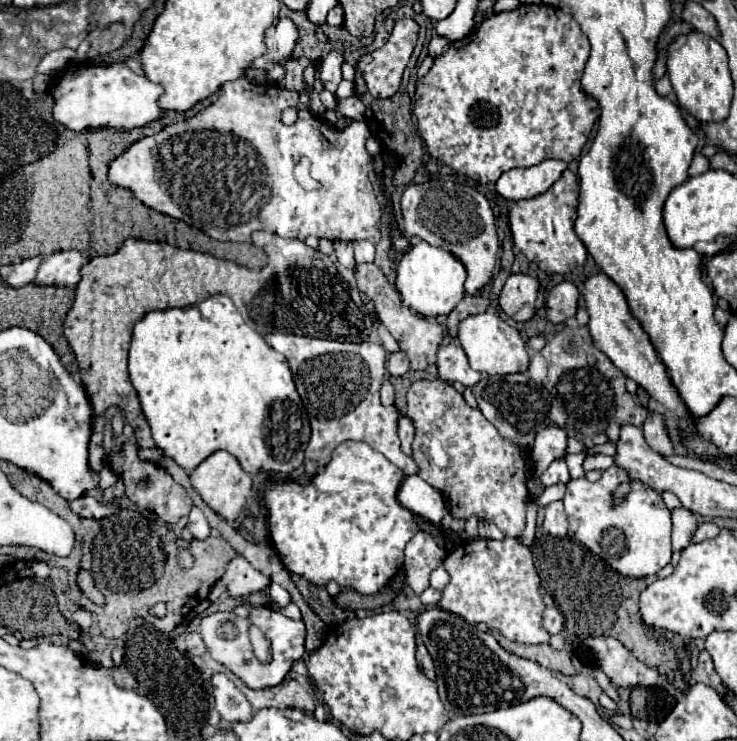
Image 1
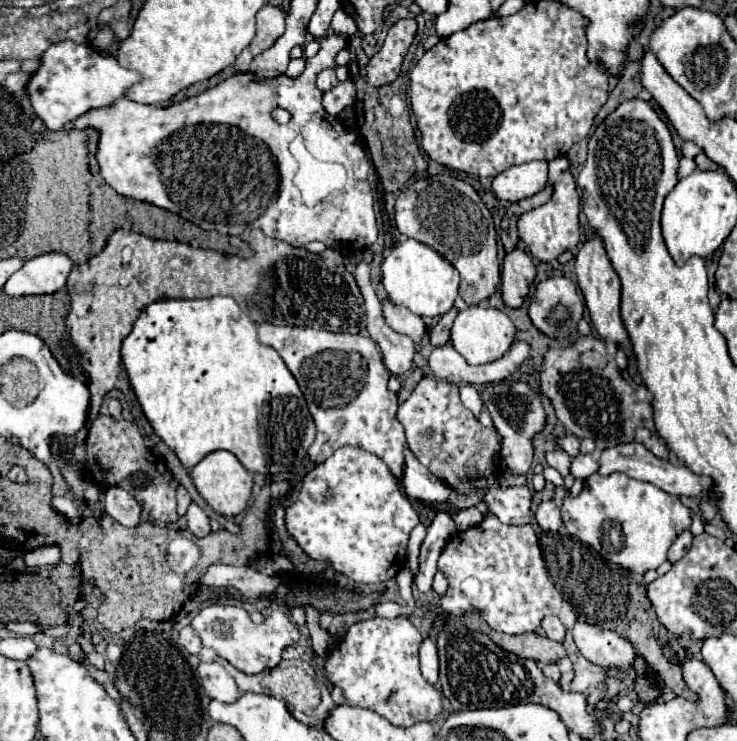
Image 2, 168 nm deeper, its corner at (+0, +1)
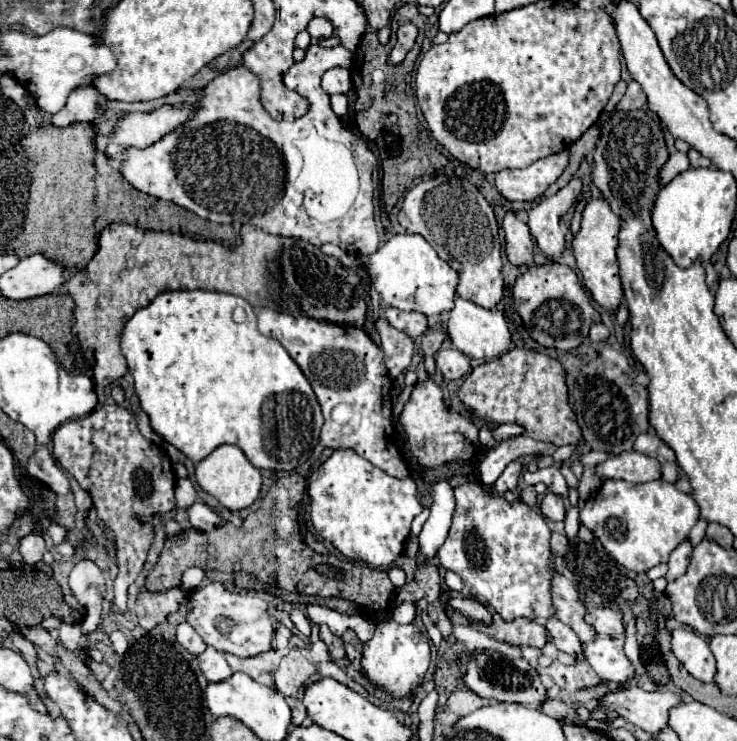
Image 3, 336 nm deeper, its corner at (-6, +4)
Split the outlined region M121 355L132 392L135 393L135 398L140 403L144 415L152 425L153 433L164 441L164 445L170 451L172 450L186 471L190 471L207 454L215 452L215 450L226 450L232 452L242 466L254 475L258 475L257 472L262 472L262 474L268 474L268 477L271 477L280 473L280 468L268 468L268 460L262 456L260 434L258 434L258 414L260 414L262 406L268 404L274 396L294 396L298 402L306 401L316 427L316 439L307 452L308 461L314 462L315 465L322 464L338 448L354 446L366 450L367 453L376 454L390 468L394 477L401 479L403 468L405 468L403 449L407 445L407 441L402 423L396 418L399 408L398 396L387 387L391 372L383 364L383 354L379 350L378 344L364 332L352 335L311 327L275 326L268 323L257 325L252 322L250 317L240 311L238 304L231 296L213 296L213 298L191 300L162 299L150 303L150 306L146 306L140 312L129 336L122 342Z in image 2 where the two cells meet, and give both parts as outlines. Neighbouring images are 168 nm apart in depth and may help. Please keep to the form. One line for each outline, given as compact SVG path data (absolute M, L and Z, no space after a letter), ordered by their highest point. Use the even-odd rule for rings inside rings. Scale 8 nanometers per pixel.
M234 298L162 299L150 303L140 312L129 336L123 340L121 355L132 392L152 425L153 433L172 450L186 471L207 454L226 450L254 475L262 472L271 477L280 473L280 468L268 468L268 460L262 456L258 414L274 396L294 396L298 402L305 402L305 398L280 354L260 343L257 324L240 311Z
M257 325L258 339L280 354L302 391L316 427L316 439L307 460L322 464L338 448L354 446L376 454L401 479L405 468L403 449L407 445L402 423L396 418L397 393L388 389L391 375L383 364L378 344L361 332L355 335L311 327Z

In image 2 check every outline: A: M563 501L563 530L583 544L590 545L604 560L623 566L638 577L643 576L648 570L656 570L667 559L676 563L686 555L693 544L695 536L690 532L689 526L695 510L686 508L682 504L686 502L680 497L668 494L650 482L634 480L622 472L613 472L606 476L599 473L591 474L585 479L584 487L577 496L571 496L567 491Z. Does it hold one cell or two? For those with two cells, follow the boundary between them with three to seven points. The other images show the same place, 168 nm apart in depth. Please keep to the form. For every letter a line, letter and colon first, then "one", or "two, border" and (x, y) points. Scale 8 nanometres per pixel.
A: two, border (688, 529), (684, 528), (671, 542), (667, 549), (667, 558)

